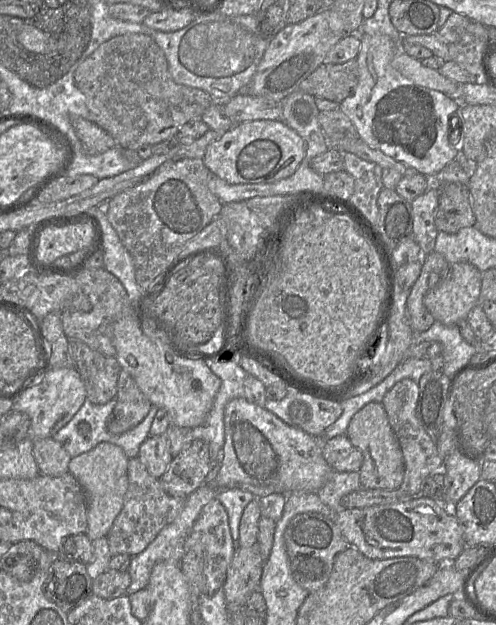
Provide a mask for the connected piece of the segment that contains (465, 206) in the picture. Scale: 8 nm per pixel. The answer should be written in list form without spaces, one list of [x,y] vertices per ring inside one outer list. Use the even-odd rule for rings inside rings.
[[[460,183],[441,185],[435,212],[438,232],[456,233],[462,228],[474,226],[475,221],[468,187]]]

